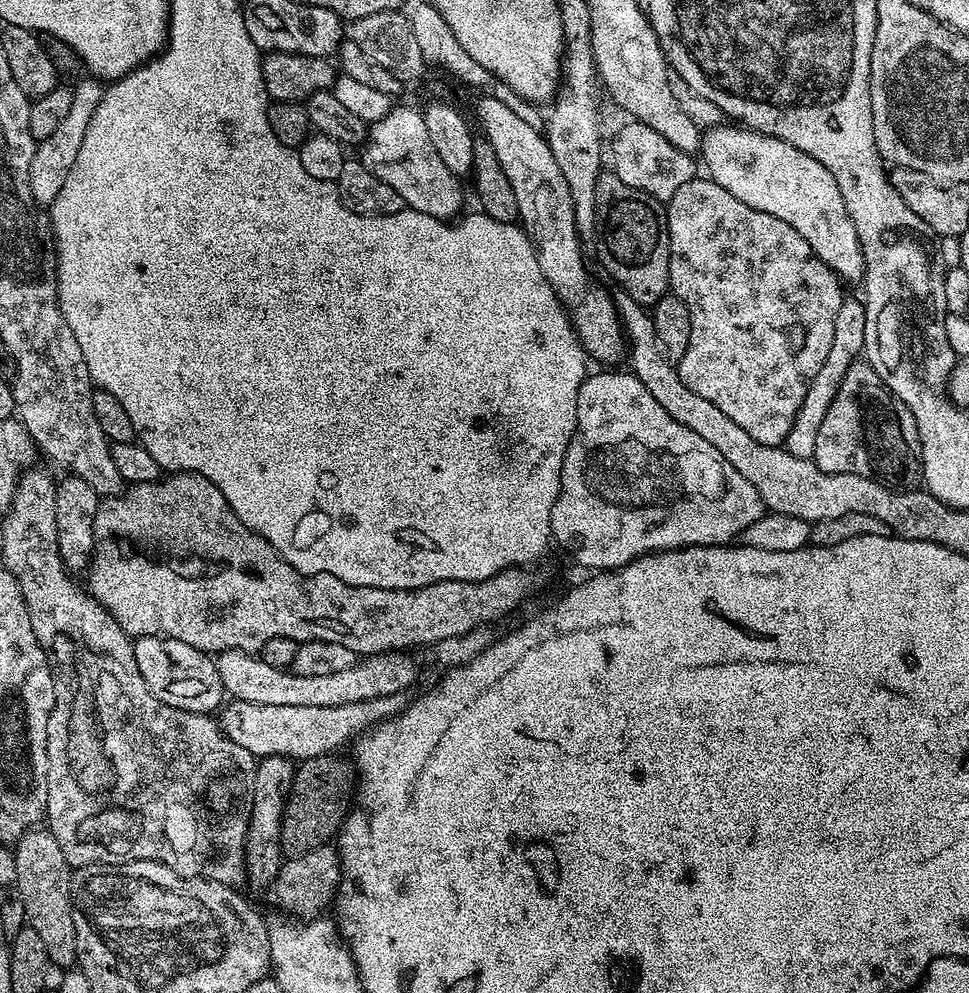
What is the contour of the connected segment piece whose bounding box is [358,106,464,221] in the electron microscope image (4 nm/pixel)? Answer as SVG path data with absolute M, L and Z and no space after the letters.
M392 107L386 118L369 127L362 151L359 163L393 188L411 211L447 221L461 215L460 207L464 204L461 181L448 169L446 162L438 158L438 150L434 150L434 142L430 142L430 130L426 130L424 114L419 107Z

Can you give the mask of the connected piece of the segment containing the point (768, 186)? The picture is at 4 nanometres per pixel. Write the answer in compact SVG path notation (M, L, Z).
M728 122L703 133L700 152L710 179L730 190L738 202L746 202L746 206L774 214L774 218L782 218L782 222L794 226L810 242L818 259L826 262L841 281L863 281L864 255L856 241L854 222L846 214L846 202L842 202L842 190L834 182L834 174L818 158L812 158L782 138Z

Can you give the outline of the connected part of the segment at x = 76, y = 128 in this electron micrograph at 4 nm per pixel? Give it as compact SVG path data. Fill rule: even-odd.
M81 78L75 81L70 114L66 114L66 119L54 129L54 134L50 134L50 138L37 143L34 162L30 162L30 190L37 205L51 206L58 198L74 162L78 162L78 150L82 148L86 126L90 126L90 118L94 118L94 110L98 110L105 91L105 85L95 78Z

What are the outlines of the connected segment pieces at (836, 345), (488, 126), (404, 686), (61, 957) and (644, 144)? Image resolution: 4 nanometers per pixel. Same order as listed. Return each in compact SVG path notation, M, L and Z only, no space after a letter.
M844 299L834 318L834 342L830 342L830 354L826 354L826 362L822 362L822 370L818 370L818 374L814 374L814 378L806 390L806 398L802 398L802 406L790 426L790 432L784 438L782 446L794 458L812 460L814 441L818 438L822 418L826 416L830 402L834 402L834 394L838 394L838 386L842 386L842 378L846 376L846 370L850 370L850 366L861 359L865 338L866 318L863 303L859 299Z
M484 96L477 102L476 120L478 128L480 123L484 131L481 132L483 139L494 146L494 154L498 154L498 162L502 162L506 178L510 178L510 186L514 186L520 220L536 249L538 266L542 266L542 274L546 274L550 286L567 308L580 345L591 359L593 356L600 363L597 365L619 365L616 363L626 356L626 337L620 317L616 315L616 301L611 291L608 293L596 284L588 284L588 268L584 265L586 252L574 222L574 198L570 198L570 186L566 186L566 178L562 178L562 169L554 162L554 154L550 154L547 135L496 96Z
M226 650L215 657L218 678L222 678L225 693L233 700L254 702L258 706L343 706L346 703L362 703L367 699L382 698L383 695L407 693L409 687L416 680L416 664L411 660L407 651L379 652L376 656L363 657L357 664L350 666L350 670L338 670L330 674L317 676L302 676L299 672L266 666L259 655L251 652Z
M47 827L29 828L21 834L14 845L16 857L14 866L18 869L18 882L15 891L24 907L24 919L27 927L32 928L42 937L46 945L49 965L68 970L77 963L78 930L74 930L72 913L72 873L58 838Z
M629 119L616 132L616 137L610 144L610 168L615 172L626 186L634 190L642 190L650 194L655 200L666 202L674 198L674 193L680 187L686 186L686 182L697 179L696 164L693 153L678 150L674 142L668 142L650 126L646 126L640 120Z

